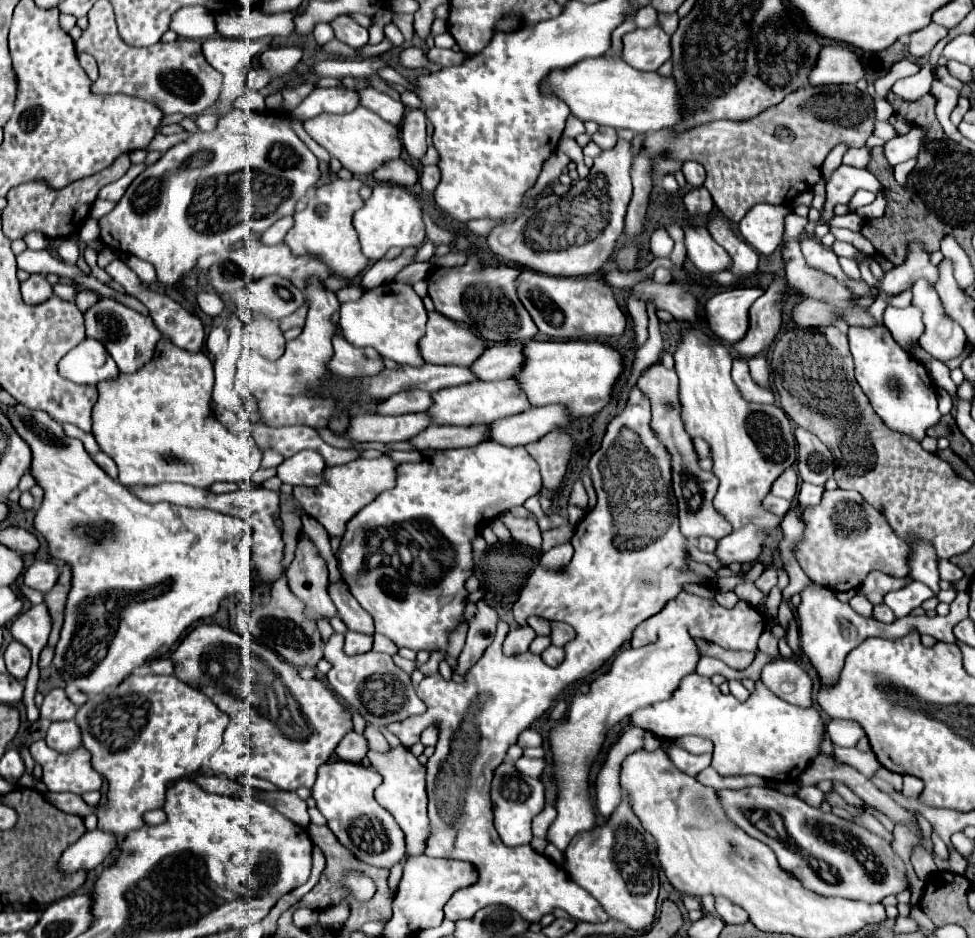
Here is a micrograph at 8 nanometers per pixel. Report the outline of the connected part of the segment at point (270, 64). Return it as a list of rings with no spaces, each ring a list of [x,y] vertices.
[[[279,47],[279,49],[269,49],[261,57],[261,69],[252,68],[246,78],[246,86],[253,90],[259,91],[265,87],[273,77],[281,77],[285,73],[291,73],[295,65],[301,59],[301,49],[299,47]]]

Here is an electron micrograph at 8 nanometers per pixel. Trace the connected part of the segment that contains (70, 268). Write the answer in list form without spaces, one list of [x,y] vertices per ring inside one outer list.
[[[25,249],[23,253],[17,255],[17,267],[27,271],[27,273],[41,273],[41,275],[47,275],[47,273],[55,273],[59,277],[71,278],[79,277],[79,275],[85,275],[76,265],[69,265],[55,259],[49,251],[31,251],[31,249]]]

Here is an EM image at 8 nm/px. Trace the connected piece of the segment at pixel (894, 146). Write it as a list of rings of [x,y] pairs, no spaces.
[[[913,127],[907,135],[897,135],[895,139],[891,139],[891,141],[887,141],[887,143],[883,145],[885,157],[887,157],[889,165],[897,165],[897,163],[901,163],[901,161],[915,159],[923,143],[925,143],[923,131]]]

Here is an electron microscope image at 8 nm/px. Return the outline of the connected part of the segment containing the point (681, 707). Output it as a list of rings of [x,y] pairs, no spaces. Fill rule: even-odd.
[[[697,673],[685,675],[677,687],[677,691],[671,693],[669,699],[653,703],[649,707],[643,707],[631,715],[635,726],[651,731],[659,739],[679,739],[681,735],[703,735],[709,737],[715,745],[713,751],[713,769],[727,777],[727,775],[759,775],[763,779],[771,781],[797,781],[801,771],[821,753],[821,741],[823,741],[823,717],[815,707],[797,707],[793,703],[787,703],[785,699],[779,699],[775,693],[771,693],[763,681],[757,681],[755,691],[749,695],[745,703],[739,703],[733,695],[723,695],[717,685],[713,685],[707,677],[701,677]]]

